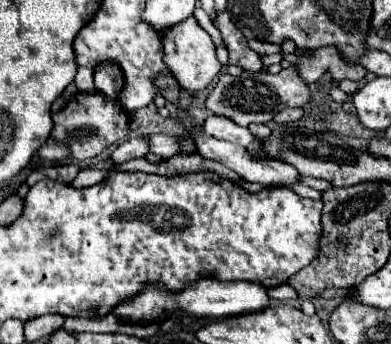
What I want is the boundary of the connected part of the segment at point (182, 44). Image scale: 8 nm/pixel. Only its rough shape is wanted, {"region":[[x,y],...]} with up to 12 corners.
{"region":[[194,16],[170,28],[164,64],[192,94],[222,68]]}

